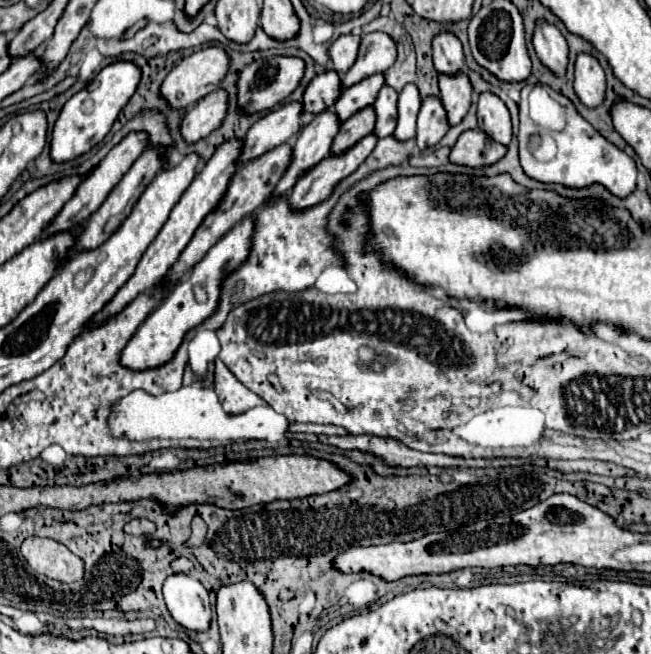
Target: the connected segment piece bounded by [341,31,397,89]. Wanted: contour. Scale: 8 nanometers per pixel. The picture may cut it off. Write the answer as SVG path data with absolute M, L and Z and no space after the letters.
M375 31L367 33L361 37L361 47L359 47L359 57L355 65L343 75L341 79L341 89L349 89L351 85L375 75L387 71L397 57L395 43L387 33Z

